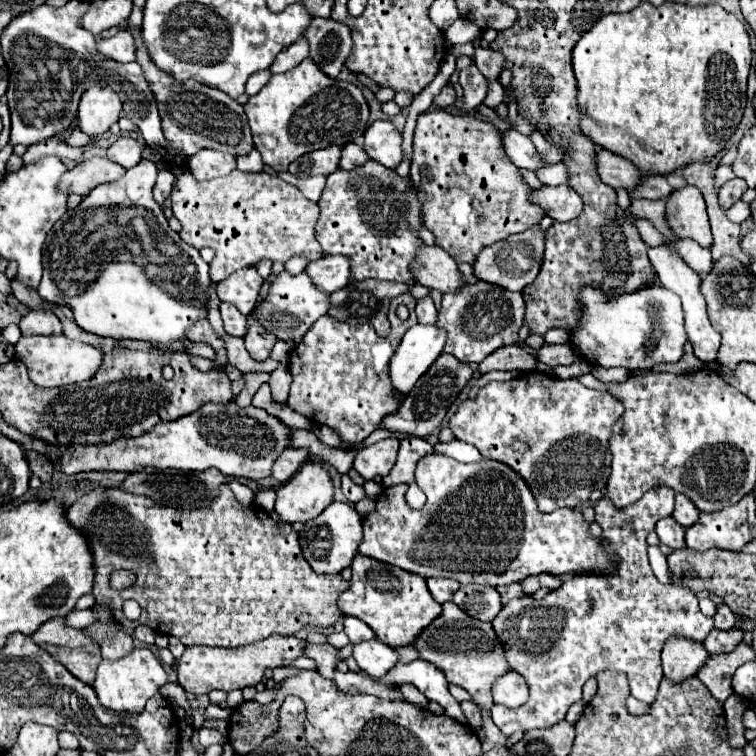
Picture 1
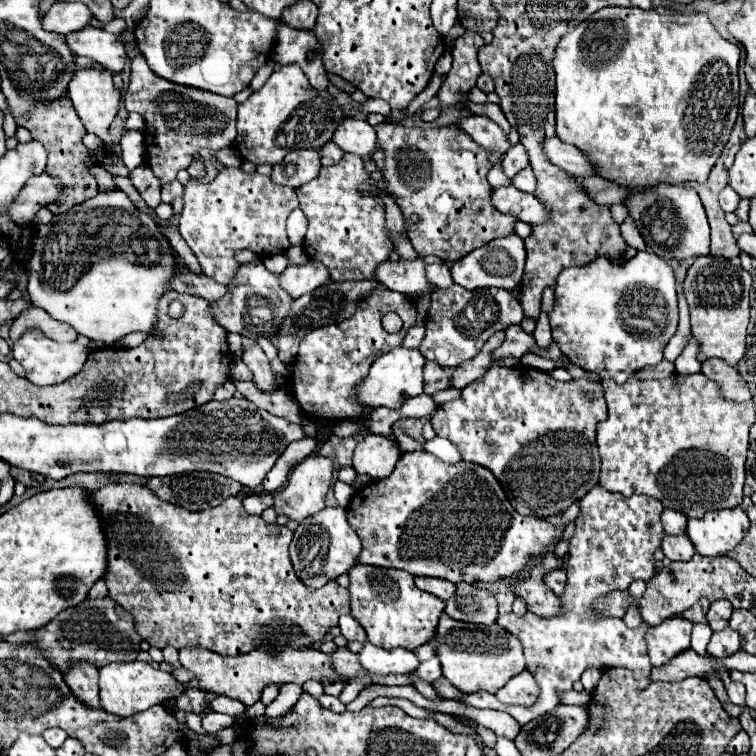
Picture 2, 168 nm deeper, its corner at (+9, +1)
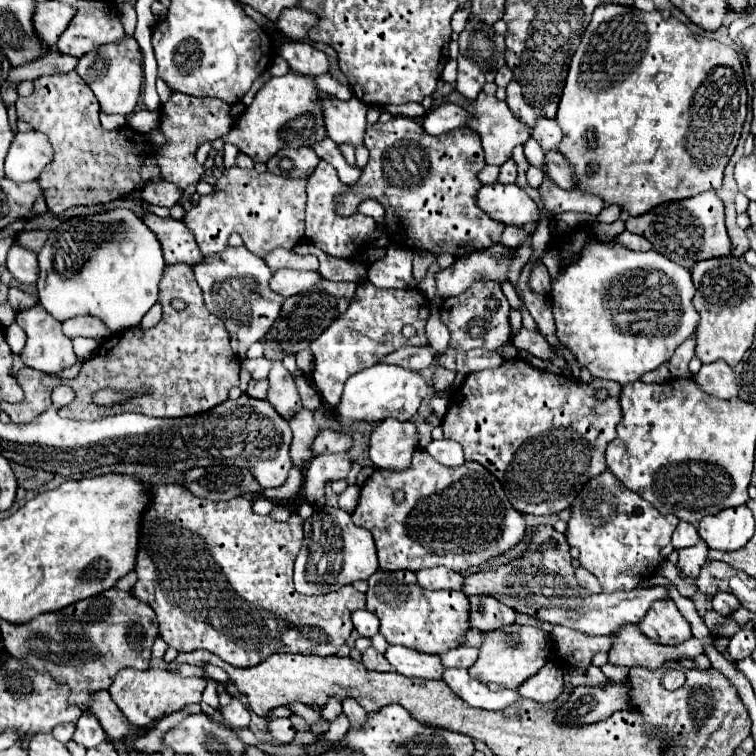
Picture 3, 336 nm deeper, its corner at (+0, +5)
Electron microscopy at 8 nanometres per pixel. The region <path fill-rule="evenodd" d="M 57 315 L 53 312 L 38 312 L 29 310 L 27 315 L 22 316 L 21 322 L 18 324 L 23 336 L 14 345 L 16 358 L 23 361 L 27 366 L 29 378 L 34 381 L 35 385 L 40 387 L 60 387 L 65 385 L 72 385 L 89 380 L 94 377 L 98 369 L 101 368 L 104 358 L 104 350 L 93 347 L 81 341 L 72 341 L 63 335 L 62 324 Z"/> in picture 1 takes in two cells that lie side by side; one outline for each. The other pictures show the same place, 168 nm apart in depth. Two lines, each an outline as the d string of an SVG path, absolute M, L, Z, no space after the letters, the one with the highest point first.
M29 310L27 315L22 316L18 326L23 336L59 336L63 334L62 324L59 320L60 319L53 312Z
M63 334L59 336L30 335L20 338L14 345L16 358L25 363L29 378L40 387L53 388L89 380L103 364L104 350L81 341L72 341Z

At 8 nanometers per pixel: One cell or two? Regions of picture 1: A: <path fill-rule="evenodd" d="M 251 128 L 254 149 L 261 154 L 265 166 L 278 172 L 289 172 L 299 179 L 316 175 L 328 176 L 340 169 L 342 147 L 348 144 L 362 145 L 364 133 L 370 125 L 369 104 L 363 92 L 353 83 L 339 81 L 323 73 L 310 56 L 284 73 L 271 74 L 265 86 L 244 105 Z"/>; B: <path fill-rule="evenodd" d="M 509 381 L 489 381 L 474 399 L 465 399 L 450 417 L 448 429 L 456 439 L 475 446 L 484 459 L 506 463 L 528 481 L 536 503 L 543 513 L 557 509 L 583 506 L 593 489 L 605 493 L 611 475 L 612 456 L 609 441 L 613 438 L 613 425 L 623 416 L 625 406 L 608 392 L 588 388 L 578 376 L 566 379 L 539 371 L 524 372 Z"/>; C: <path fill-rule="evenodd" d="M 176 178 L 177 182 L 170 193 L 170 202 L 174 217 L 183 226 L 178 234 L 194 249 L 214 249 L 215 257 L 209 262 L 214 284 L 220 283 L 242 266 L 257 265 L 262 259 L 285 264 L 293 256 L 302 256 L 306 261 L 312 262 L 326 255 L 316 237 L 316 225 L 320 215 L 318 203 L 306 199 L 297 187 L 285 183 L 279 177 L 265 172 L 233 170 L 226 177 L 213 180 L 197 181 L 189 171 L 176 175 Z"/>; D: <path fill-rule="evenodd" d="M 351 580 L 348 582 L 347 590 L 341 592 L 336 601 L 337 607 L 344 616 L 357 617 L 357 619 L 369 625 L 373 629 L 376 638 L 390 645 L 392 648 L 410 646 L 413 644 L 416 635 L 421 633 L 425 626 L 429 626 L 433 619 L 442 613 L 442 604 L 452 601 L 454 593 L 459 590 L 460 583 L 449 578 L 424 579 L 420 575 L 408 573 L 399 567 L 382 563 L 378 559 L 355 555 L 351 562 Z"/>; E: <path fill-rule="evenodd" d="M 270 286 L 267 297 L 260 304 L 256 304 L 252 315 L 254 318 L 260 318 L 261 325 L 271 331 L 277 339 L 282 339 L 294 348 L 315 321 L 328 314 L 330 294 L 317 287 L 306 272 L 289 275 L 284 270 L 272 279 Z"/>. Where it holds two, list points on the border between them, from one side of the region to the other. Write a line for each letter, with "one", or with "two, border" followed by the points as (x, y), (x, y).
A: two, border (341, 148), (331, 144), (301, 154), (287, 167), (288, 170)
B: one
C: one
D: two, border (426, 579), (425, 584), (432, 598), (441, 604)
E: one

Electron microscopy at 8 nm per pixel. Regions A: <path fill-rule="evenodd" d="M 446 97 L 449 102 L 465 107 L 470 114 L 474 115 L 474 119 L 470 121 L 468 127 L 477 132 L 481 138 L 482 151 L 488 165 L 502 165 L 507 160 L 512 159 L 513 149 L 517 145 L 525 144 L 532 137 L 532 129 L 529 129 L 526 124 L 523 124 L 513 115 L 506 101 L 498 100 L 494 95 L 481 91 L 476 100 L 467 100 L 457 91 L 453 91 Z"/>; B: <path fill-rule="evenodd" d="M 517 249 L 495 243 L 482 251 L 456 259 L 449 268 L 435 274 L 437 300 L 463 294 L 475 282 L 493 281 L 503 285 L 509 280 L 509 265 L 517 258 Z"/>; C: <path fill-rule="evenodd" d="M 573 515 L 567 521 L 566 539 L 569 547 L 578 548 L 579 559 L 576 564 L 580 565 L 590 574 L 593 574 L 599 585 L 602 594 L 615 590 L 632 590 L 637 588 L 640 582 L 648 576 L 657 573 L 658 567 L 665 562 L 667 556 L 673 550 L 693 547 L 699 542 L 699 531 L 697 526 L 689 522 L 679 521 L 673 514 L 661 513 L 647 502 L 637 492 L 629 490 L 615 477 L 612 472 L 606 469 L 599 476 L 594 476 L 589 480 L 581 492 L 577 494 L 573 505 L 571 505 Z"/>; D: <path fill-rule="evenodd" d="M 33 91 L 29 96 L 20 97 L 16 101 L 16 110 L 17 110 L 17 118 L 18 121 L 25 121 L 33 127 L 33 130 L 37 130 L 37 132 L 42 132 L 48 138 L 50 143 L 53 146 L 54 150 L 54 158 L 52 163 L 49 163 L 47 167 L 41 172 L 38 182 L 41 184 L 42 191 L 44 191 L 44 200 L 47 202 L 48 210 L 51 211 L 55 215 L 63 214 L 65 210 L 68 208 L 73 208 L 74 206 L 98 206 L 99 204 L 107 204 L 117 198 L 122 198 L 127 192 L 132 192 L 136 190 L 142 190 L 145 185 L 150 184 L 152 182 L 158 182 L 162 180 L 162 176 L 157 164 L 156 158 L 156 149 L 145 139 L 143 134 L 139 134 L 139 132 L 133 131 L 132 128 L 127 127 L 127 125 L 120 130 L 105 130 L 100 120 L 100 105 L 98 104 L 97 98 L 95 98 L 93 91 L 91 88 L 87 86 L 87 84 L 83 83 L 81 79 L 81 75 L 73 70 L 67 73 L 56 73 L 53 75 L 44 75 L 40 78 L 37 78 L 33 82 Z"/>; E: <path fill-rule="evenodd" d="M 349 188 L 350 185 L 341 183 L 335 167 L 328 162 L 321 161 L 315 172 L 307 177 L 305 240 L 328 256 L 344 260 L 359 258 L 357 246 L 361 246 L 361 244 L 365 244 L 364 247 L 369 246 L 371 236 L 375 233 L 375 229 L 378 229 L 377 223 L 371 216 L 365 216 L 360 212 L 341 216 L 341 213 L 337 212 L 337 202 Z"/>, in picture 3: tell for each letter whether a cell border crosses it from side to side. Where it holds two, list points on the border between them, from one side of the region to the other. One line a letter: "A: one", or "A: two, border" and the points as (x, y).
A: one
B: one
C: two, border (680, 521), (671, 536), (671, 543), (675, 549)
D: one
E: one

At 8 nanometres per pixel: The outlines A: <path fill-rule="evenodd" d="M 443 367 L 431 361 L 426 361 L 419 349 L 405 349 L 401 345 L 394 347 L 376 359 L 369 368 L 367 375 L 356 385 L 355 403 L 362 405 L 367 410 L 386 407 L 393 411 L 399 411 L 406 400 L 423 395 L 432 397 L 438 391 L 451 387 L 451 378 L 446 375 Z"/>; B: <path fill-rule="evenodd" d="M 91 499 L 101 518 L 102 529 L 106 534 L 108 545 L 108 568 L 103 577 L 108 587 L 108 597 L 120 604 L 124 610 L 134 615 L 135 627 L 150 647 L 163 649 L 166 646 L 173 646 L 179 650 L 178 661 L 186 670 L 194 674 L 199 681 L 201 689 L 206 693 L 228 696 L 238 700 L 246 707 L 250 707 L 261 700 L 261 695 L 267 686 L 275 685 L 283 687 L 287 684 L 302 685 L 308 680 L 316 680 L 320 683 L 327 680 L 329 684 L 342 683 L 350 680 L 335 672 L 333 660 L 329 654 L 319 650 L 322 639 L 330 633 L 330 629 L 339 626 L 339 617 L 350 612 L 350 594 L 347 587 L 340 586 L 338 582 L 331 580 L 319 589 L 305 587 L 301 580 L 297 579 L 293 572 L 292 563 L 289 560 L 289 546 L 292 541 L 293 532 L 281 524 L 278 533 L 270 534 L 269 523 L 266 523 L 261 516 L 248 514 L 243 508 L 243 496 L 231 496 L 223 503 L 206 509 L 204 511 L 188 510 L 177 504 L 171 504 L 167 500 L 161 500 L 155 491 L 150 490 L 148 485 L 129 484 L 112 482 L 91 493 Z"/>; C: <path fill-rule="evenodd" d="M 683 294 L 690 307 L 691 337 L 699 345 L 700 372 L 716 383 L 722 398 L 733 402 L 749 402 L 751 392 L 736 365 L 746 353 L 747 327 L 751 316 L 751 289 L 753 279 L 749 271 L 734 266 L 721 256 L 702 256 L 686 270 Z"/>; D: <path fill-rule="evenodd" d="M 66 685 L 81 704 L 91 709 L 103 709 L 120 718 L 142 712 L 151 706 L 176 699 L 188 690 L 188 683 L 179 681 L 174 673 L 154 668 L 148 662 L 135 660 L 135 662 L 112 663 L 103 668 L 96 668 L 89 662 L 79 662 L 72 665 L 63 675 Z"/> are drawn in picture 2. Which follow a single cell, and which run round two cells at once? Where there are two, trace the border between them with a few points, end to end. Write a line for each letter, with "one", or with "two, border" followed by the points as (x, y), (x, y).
A: two, border (426, 361), (422, 367), (425, 392)
B: two, border (317, 646), (268, 645), (234, 656), (199, 646), (186, 646), (179, 651)
C: two, border (701, 363), (707, 358), (715, 357), (734, 367)
D: two, border (99, 668), (98, 697), (101, 708)

